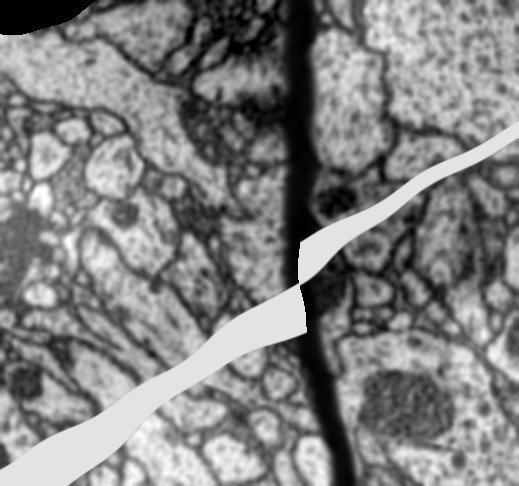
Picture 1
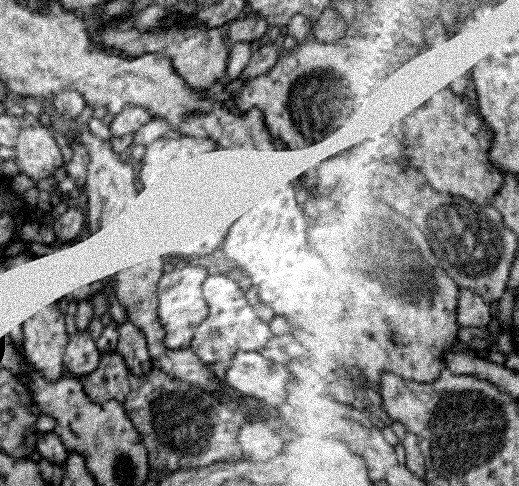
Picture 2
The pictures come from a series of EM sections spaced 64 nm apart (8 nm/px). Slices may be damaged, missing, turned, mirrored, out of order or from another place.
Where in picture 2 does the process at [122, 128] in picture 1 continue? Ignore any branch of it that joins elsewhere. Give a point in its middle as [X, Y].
[132, 119]

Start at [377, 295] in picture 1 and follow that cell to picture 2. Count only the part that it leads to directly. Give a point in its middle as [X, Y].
[473, 312]

